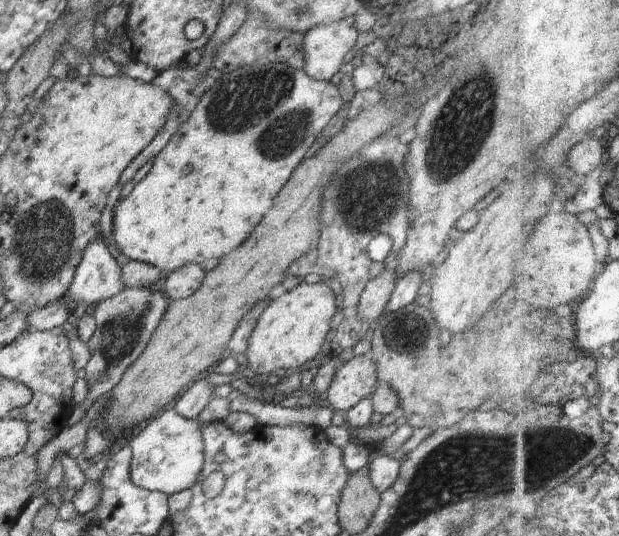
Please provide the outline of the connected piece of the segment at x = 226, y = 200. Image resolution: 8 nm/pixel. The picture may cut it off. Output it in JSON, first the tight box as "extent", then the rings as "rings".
{"extent":[113,64,343,275],"rings":[[[253,64],[253,66],[245,66],[239,68],[237,72],[231,74],[223,74],[221,78],[217,78],[215,86],[207,90],[196,108],[193,108],[191,116],[187,118],[177,134],[169,140],[167,146],[157,154],[154,159],[153,168],[147,176],[135,185],[129,196],[119,199],[113,208],[113,238],[119,250],[129,258],[130,261],[139,261],[149,266],[155,266],[159,272],[164,275],[172,271],[183,268],[187,264],[202,263],[210,258],[223,259],[223,256],[238,248],[251,236],[251,232],[261,222],[261,218],[273,206],[273,200],[279,193],[279,190],[285,186],[285,182],[289,180],[291,174],[297,169],[297,166],[304,160],[305,154],[312,144],[317,141],[331,121],[331,118],[343,107],[341,94],[329,81],[317,81],[311,76],[307,76],[303,69],[295,69],[287,64]]]}

